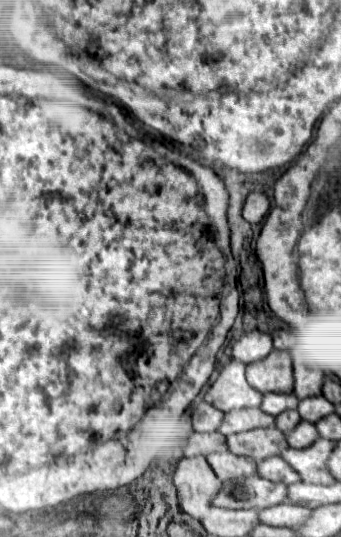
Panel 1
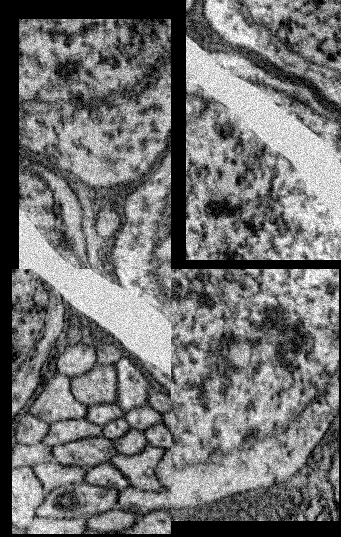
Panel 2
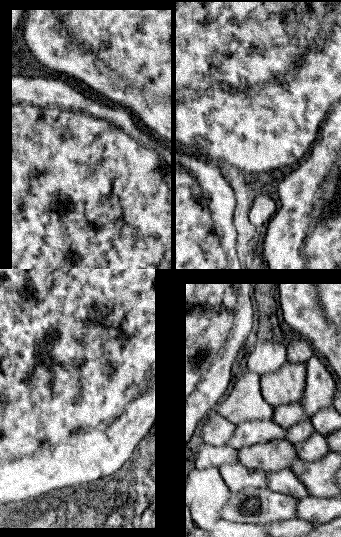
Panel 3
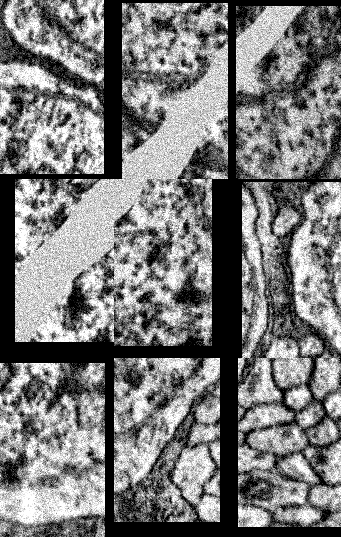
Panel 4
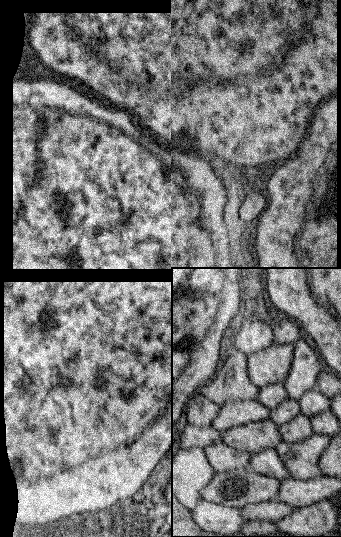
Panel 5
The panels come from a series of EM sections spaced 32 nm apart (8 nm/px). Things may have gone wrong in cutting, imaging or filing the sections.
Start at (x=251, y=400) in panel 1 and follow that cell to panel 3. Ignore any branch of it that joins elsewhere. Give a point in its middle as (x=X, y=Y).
(x=247, y=403)

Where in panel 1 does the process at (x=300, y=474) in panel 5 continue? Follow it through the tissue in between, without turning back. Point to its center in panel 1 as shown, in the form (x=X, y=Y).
(x=312, y=464)

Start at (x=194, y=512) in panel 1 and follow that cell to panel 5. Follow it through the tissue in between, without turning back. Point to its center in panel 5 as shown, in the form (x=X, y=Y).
(x=189, y=471)

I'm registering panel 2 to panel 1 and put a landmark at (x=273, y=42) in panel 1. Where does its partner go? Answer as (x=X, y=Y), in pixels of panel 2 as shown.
(x=128, y=53)

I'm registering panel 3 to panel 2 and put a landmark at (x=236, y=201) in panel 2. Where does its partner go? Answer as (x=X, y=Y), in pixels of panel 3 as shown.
(x=80, y=198)

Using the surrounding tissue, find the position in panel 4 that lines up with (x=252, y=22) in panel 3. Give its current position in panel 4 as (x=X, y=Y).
(x=243, y=16)

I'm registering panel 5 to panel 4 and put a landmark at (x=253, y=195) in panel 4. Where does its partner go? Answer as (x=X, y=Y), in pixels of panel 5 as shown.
(x=222, y=182)

